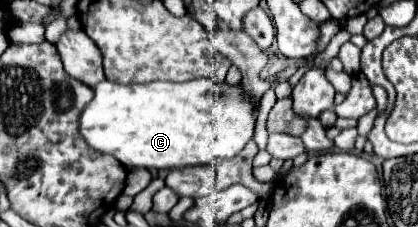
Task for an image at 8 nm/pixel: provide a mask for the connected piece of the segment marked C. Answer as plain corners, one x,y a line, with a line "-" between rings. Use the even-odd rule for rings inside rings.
198,78
188,82
146,82
146,84
120,84
114,80
102,80
94,86
94,98
80,114
80,136
86,144
102,154
118,158
124,168
146,168
146,170
172,170
194,164
214,164
220,158
234,158
254,134
252,102
244,98
240,84
228,86
226,82
216,84
210,78

